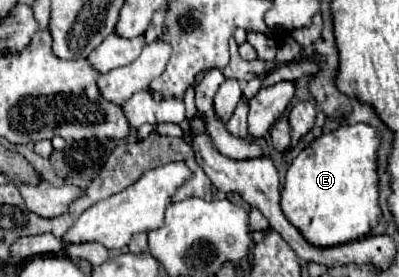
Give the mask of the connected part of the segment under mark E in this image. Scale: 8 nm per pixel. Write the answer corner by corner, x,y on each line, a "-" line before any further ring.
368,124
340,126
334,132
318,136
308,148
304,148
290,164
282,188
282,210
286,218
312,242
312,246
340,246
352,242
352,238
364,238
378,224
382,212
378,208
378,176
376,176
376,150
380,138
376,128

